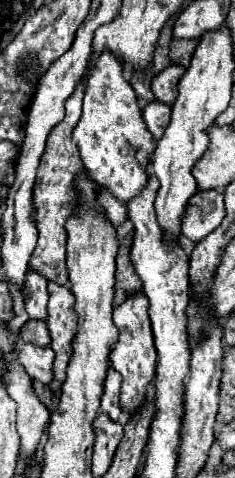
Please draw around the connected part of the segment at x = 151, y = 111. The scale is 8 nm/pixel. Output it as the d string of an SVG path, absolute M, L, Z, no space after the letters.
M151 102L143 108L143 118L147 122L149 132L159 140L159 136L163 136L163 130L171 122L171 106L161 102Z

